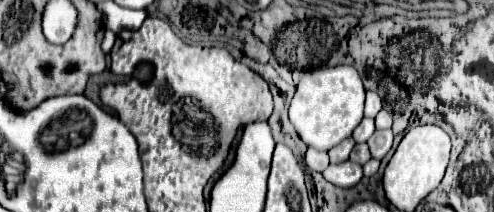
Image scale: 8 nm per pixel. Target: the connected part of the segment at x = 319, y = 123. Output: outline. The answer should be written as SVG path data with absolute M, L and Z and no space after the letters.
M322 66L306 72L296 88L290 104L290 122L298 136L316 150L330 150L360 124L364 110L364 86L354 66Z

